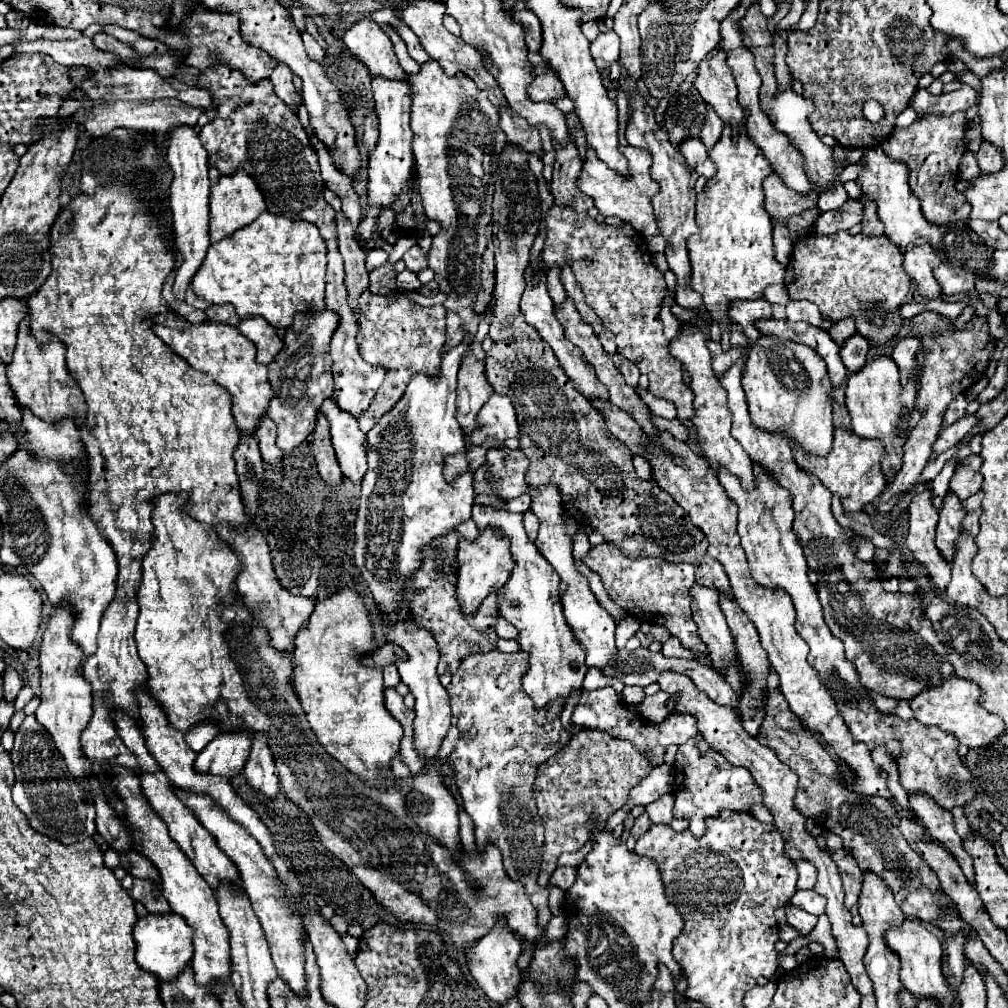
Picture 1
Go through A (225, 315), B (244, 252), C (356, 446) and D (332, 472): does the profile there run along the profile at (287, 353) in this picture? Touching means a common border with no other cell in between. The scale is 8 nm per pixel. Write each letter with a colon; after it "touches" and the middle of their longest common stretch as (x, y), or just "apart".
A: apart
B: touches (304, 315)
C: touches (322, 402)
D: touches (315, 425)

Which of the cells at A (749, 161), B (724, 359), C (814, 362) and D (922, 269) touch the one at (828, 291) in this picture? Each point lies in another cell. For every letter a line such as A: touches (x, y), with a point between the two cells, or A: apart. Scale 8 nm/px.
A: touches (783, 275)
B: apart
C: apart
D: touches (907, 273)

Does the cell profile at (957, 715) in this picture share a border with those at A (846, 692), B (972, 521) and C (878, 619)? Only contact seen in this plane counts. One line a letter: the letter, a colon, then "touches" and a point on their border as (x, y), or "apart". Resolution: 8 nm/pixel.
A: touches (939, 728)
B: apart
C: touches (933, 687)

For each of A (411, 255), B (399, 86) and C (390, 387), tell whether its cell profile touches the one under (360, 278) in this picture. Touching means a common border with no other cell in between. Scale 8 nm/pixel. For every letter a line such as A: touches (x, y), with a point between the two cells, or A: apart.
A: apart
B: touches (357, 237)
C: touches (358, 303)

